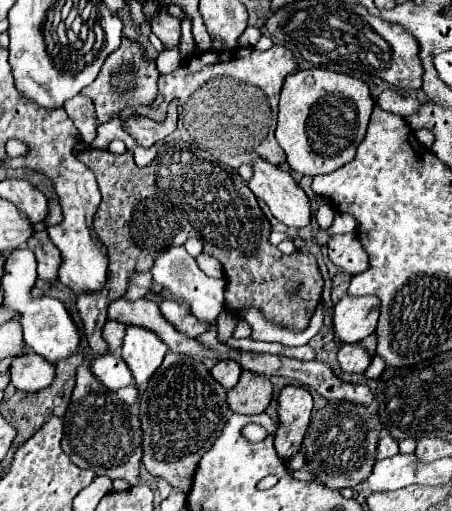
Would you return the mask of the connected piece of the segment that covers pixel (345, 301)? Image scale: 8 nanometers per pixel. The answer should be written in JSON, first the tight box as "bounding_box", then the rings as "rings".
{"bounding_box":[333,295,379,343],"rings":[[[345,295],[333,307],[333,333],[341,343],[359,343],[377,327],[379,299]]]}

